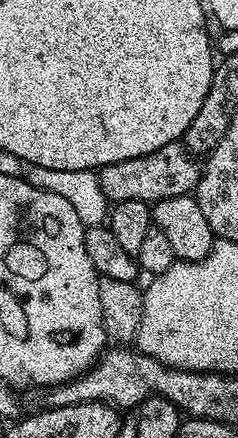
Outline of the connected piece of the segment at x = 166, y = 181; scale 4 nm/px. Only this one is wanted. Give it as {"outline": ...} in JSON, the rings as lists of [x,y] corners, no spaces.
{"outline":[[[172,141],[167,143],[167,147],[159,147],[159,151],[151,151],[135,159],[123,159],[119,163],[103,165],[97,173],[97,178],[99,187],[103,189],[103,195],[107,195],[111,203],[127,199],[156,203],[163,199],[192,194],[201,178],[201,171],[202,166],[198,158],[190,153],[181,141]]]}

